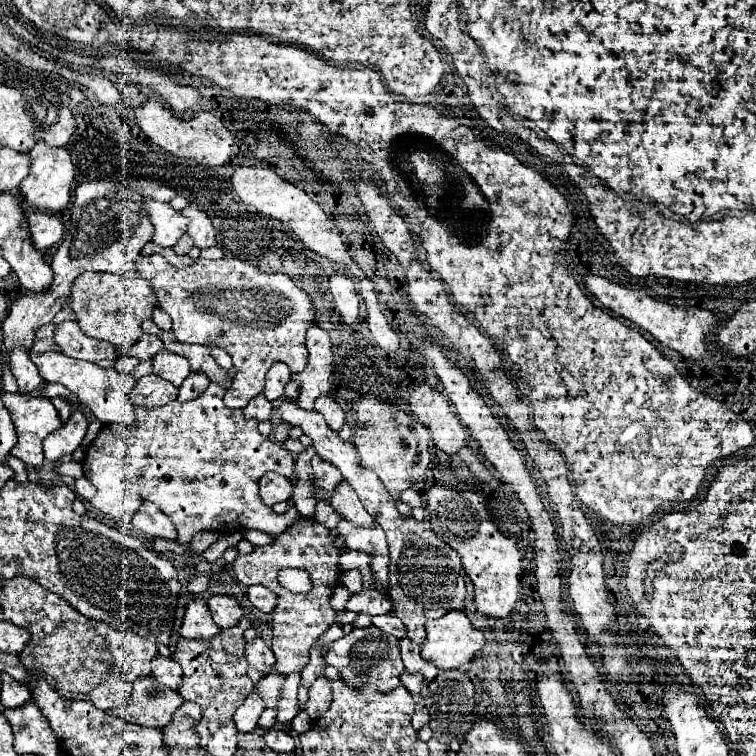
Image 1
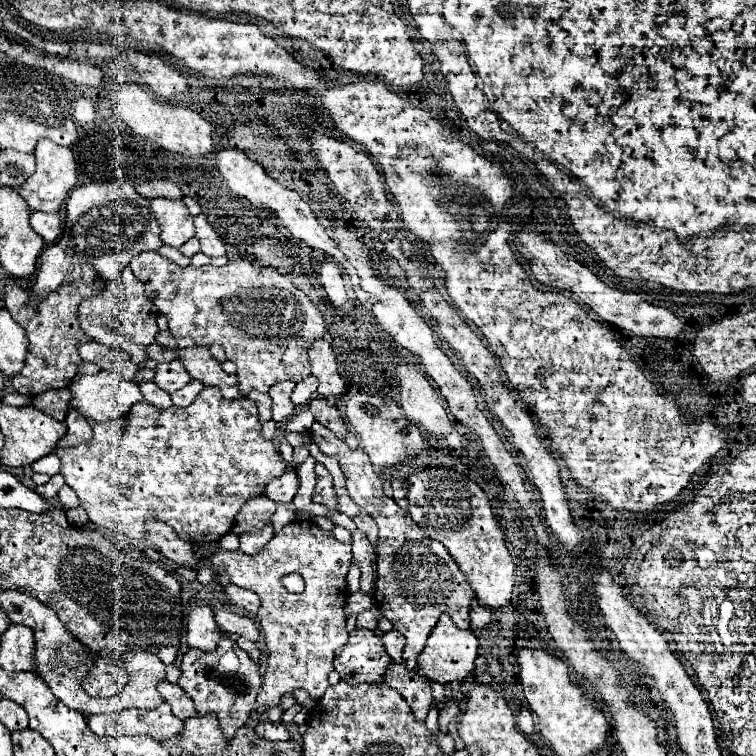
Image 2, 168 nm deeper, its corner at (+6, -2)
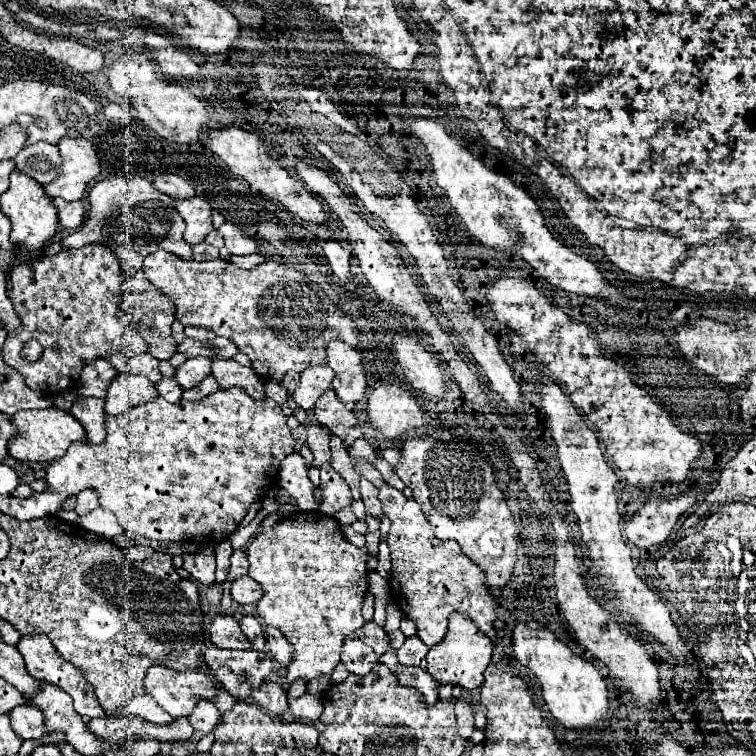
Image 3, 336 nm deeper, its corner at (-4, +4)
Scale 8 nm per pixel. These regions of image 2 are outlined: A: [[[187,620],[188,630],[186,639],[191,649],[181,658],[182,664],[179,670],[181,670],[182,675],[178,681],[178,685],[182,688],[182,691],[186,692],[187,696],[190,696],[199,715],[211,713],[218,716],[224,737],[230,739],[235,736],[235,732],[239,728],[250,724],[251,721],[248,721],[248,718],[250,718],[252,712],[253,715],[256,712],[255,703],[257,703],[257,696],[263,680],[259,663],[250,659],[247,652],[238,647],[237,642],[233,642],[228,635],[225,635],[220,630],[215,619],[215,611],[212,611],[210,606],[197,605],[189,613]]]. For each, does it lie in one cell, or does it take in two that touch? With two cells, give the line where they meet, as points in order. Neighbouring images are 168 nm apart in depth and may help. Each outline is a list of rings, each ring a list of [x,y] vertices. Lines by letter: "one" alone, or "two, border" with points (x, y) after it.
A: two, border (224, 634), (218, 646), (212, 651), (191, 649)

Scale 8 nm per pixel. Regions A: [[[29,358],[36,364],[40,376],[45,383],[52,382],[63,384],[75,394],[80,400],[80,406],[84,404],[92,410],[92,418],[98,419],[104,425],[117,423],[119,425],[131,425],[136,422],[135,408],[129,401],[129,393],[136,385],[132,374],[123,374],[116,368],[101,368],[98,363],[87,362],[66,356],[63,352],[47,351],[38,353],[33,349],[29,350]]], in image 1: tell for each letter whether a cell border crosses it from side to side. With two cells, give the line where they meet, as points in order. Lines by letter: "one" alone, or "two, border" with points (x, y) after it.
A: one

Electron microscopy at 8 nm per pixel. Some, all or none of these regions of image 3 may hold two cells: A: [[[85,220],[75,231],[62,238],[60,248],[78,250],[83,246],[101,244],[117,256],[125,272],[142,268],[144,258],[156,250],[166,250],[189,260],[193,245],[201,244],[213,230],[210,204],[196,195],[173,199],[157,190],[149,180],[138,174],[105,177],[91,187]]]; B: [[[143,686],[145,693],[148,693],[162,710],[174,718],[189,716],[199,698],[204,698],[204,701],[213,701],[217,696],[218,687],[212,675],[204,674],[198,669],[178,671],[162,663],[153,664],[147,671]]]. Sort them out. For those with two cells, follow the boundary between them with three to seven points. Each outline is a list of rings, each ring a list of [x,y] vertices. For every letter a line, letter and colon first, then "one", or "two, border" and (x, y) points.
A: two, border (175, 199), (175, 210), (184, 222), (182, 237), (191, 246)
B: one

